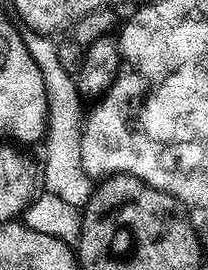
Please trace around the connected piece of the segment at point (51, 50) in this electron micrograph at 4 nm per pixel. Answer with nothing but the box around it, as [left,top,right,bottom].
[20,27,95,210]

